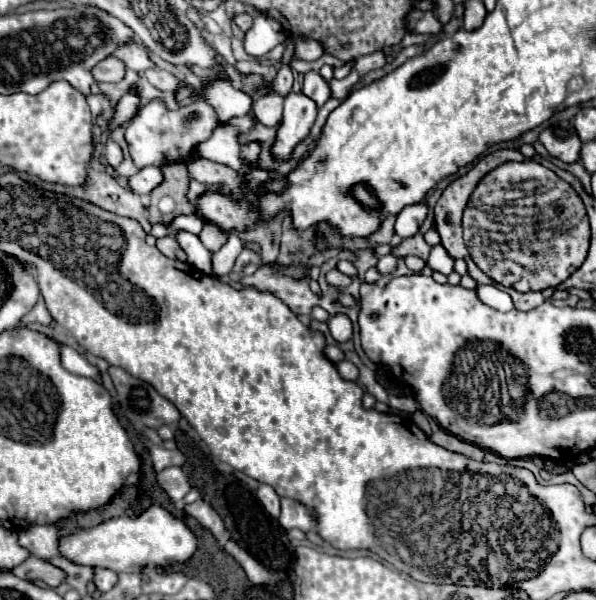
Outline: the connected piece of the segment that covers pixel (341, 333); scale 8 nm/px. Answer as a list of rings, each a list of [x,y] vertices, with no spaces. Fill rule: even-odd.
[[[338,314],[338,316],[330,318],[328,328],[330,328],[330,334],[336,342],[348,342],[352,338],[352,324],[344,314]]]

